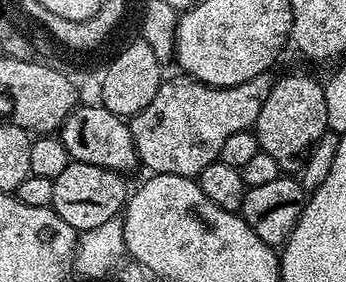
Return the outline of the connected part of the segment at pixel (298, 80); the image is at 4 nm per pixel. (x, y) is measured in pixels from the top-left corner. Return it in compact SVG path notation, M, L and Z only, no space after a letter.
M286 75L283 79L275 78L270 84L270 92L264 105L260 105L260 117L256 117L252 130L258 138L260 150L268 153L268 157L274 157L283 165L289 165L293 159L301 160L328 130L327 102L323 84L317 83L310 75Z

